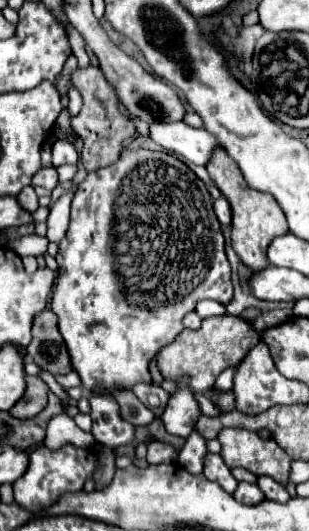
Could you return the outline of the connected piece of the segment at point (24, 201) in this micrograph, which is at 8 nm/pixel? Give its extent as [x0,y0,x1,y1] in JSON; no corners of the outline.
[16,186,38,212]

